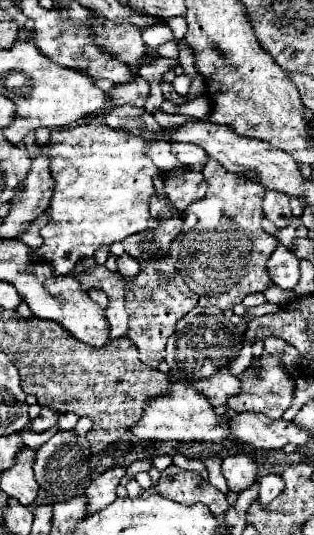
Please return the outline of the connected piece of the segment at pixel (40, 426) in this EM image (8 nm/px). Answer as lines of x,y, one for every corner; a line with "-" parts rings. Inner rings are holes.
44,406
44,408
40,410
40,416
30,422
30,428
32,428
34,432
44,432
44,430
56,426
56,424
58,424
58,412
54,412
54,410
50,410
50,408

